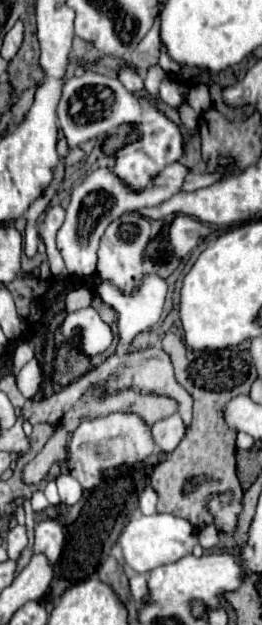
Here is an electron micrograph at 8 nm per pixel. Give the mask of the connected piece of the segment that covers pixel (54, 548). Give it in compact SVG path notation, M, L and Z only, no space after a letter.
M57 520L39 522L35 528L35 552L45 552L49 562L55 564L63 550L63 528Z

